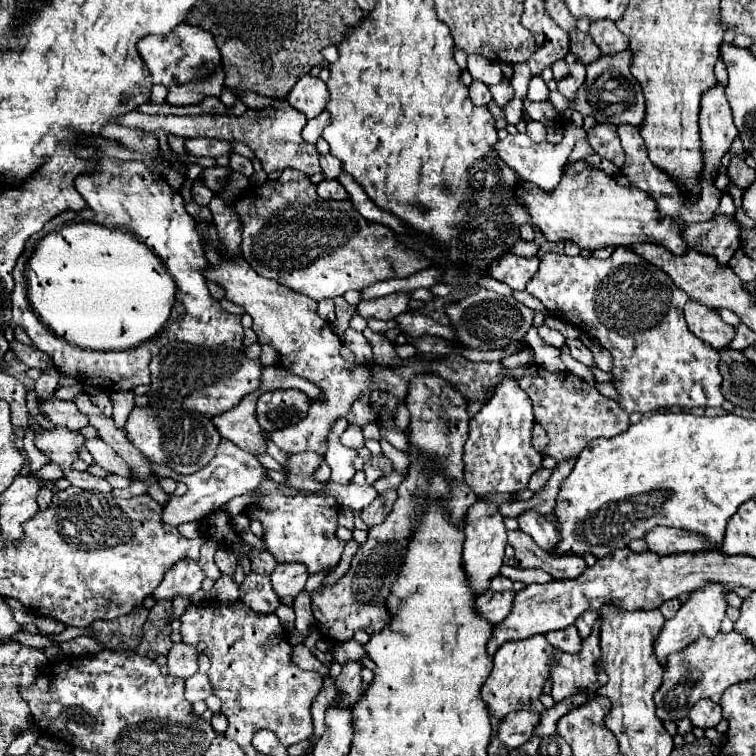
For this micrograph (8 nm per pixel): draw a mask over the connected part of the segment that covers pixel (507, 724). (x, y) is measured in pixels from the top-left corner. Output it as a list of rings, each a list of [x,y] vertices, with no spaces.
[[[519,710],[507,714],[507,718],[499,726],[499,740],[511,750],[531,740],[535,726],[539,724],[539,714],[529,710]]]

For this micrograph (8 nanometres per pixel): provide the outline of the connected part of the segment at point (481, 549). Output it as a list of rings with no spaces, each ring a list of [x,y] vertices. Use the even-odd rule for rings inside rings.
[[[475,502],[471,510],[467,510],[467,528],[465,528],[465,546],[463,546],[463,566],[469,578],[469,584],[475,592],[483,592],[489,588],[489,580],[499,574],[499,568],[505,558],[505,546],[507,546],[507,534],[503,516],[499,512],[499,506],[495,502]]]

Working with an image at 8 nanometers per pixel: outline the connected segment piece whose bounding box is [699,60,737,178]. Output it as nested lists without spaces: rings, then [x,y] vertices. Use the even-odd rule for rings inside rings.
[[[721,60],[715,64],[715,78],[717,84],[711,90],[707,90],[707,94],[703,94],[703,102],[699,110],[705,178],[709,178],[711,172],[717,174],[723,154],[731,148],[731,142],[737,136],[731,106],[723,94],[727,84],[727,70]]]

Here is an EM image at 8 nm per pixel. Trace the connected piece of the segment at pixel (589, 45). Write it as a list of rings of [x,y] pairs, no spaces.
[[[577,28],[569,32],[569,52],[585,66],[601,56],[601,50],[595,46],[593,38],[587,32],[579,32]]]

